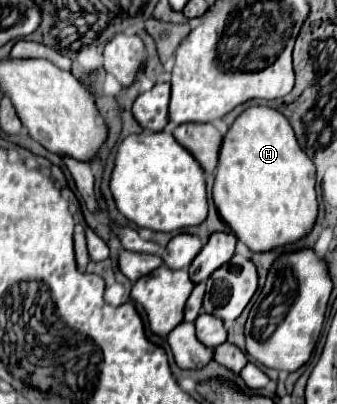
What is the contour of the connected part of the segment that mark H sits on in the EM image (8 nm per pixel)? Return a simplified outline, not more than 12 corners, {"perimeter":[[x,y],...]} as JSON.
{"perimeter":[[249,107],[221,145],[213,201],[253,253],[319,213],[315,165],[281,113]]}

